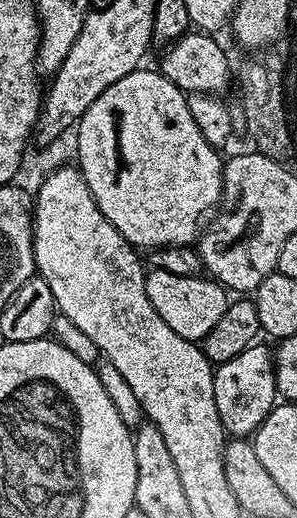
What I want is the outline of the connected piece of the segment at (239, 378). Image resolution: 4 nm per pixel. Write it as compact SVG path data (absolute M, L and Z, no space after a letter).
M256 343L241 351L241 355L218 365L213 379L213 395L217 399L217 415L232 438L243 439L254 434L277 404L272 350L266 349L263 343Z

